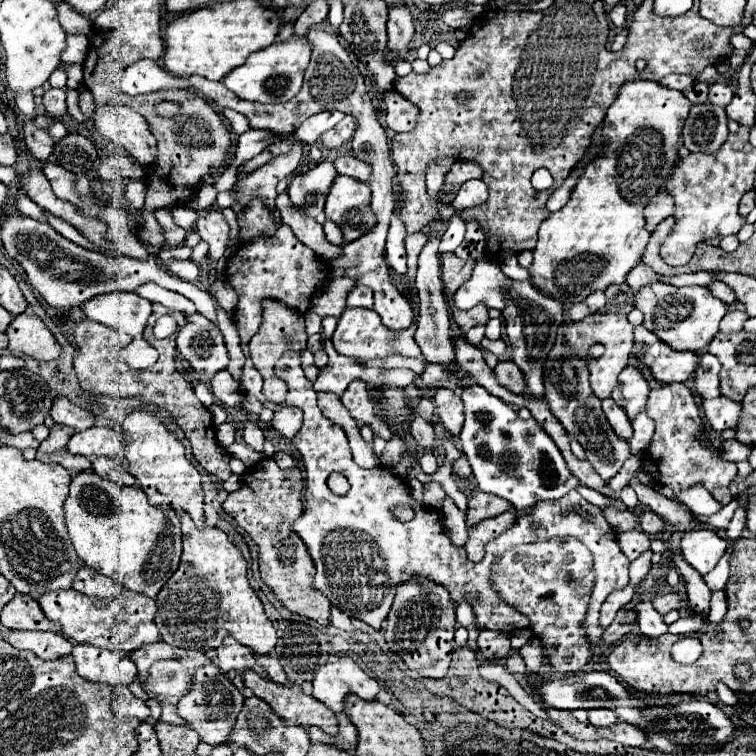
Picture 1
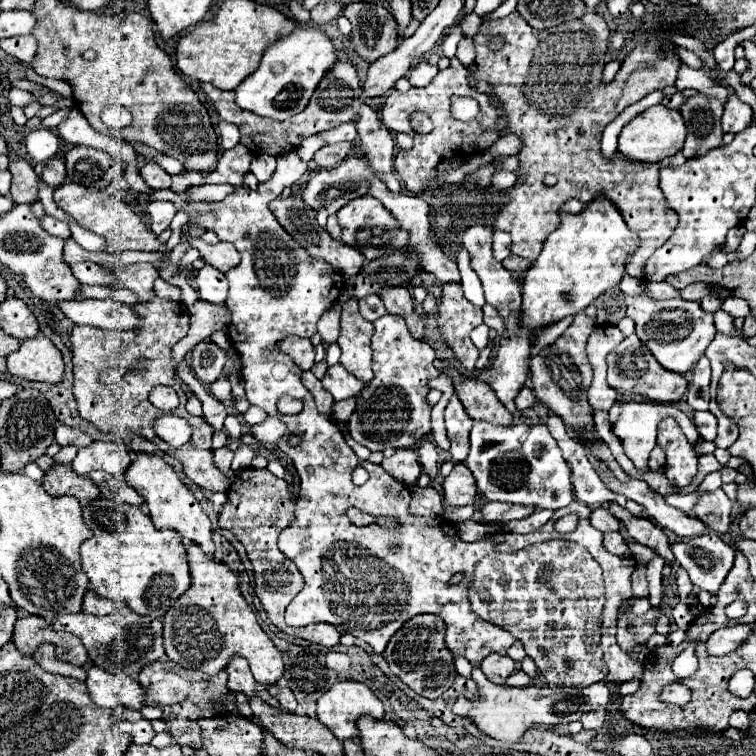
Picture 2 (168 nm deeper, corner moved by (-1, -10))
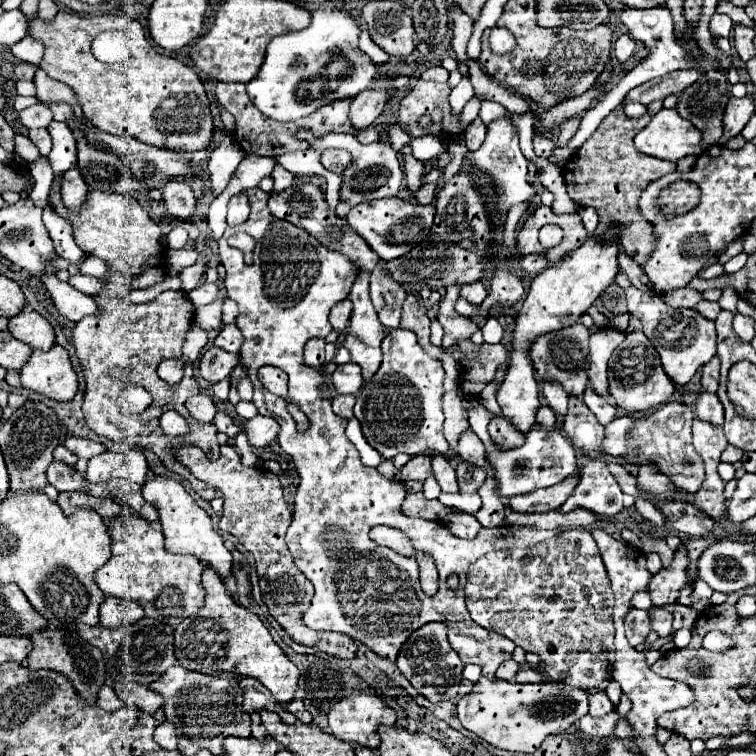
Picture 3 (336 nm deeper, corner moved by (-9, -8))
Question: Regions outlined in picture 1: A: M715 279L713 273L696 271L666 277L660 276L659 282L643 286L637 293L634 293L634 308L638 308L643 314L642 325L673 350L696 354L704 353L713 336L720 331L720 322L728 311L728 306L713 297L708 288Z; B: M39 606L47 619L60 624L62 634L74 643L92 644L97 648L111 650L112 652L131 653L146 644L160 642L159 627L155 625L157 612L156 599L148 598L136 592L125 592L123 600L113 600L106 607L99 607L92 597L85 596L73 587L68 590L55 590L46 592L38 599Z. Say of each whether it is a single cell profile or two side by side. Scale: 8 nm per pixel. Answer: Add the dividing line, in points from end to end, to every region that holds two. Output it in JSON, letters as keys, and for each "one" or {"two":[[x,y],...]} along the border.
{"A":{"two":[[659,281],[677,287],[694,284],[707,287]]},"B":"one"}

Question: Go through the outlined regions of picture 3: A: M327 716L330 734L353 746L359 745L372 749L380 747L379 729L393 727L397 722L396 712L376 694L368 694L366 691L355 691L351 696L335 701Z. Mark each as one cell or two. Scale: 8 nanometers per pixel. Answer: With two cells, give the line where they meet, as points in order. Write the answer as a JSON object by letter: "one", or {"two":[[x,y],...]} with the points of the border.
{"A":"one"}

